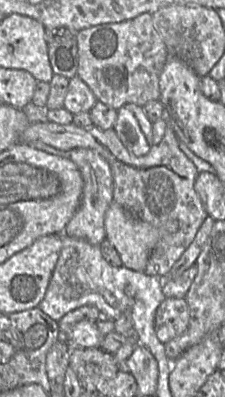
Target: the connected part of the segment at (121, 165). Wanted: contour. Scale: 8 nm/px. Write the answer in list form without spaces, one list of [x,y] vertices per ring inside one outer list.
[[[55,122],[31,123],[20,135],[19,143],[30,145],[35,142],[42,142],[59,150],[86,148],[97,152],[110,166],[113,176],[114,202],[121,205],[132,216],[155,227],[162,227],[168,221],[178,222],[178,229],[161,236],[152,250],[144,270],[148,275],[166,276],[190,246],[208,216],[195,190],[195,180],[199,171],[179,148],[179,139],[169,125],[162,140],[152,145],[150,151],[140,157],[125,148],[114,128],[103,131],[96,126],[88,129],[80,128],[74,123],[67,125]]]

